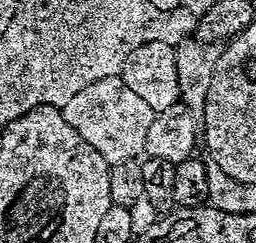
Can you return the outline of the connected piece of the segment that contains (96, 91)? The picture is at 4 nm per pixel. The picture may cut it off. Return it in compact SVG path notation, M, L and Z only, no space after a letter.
M118 75L98 79L98 83L90 83L90 87L82 87L82 91L78 91L78 95L74 95L74 99L70 99L62 106L62 112L66 123L70 123L70 127L82 139L86 139L86 143L90 143L90 147L94 147L94 151L98 151L98 155L102 155L102 159L106 159L109 166L123 161L137 160L144 153L146 131L150 131L150 123L154 123L157 115L136 92L130 91L130 87L126 87L126 83Z

